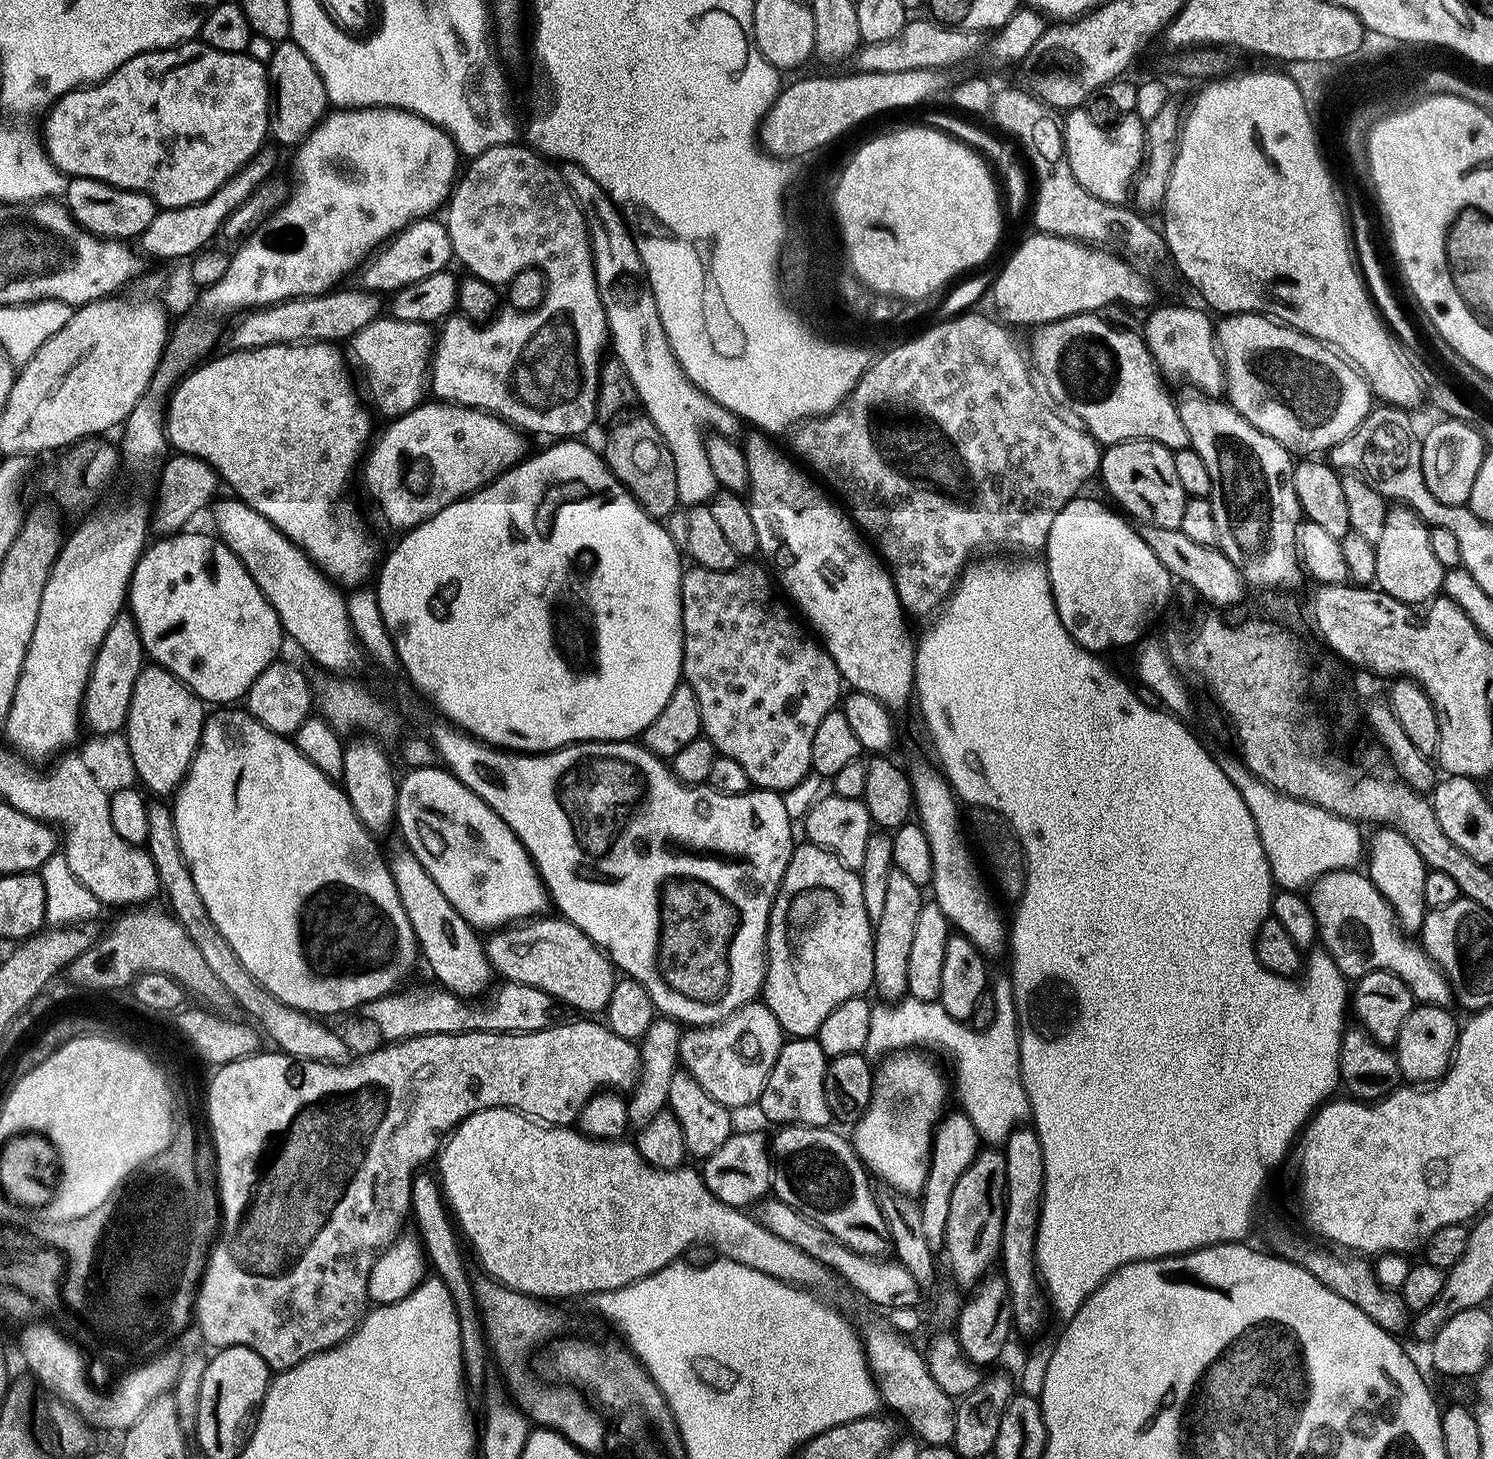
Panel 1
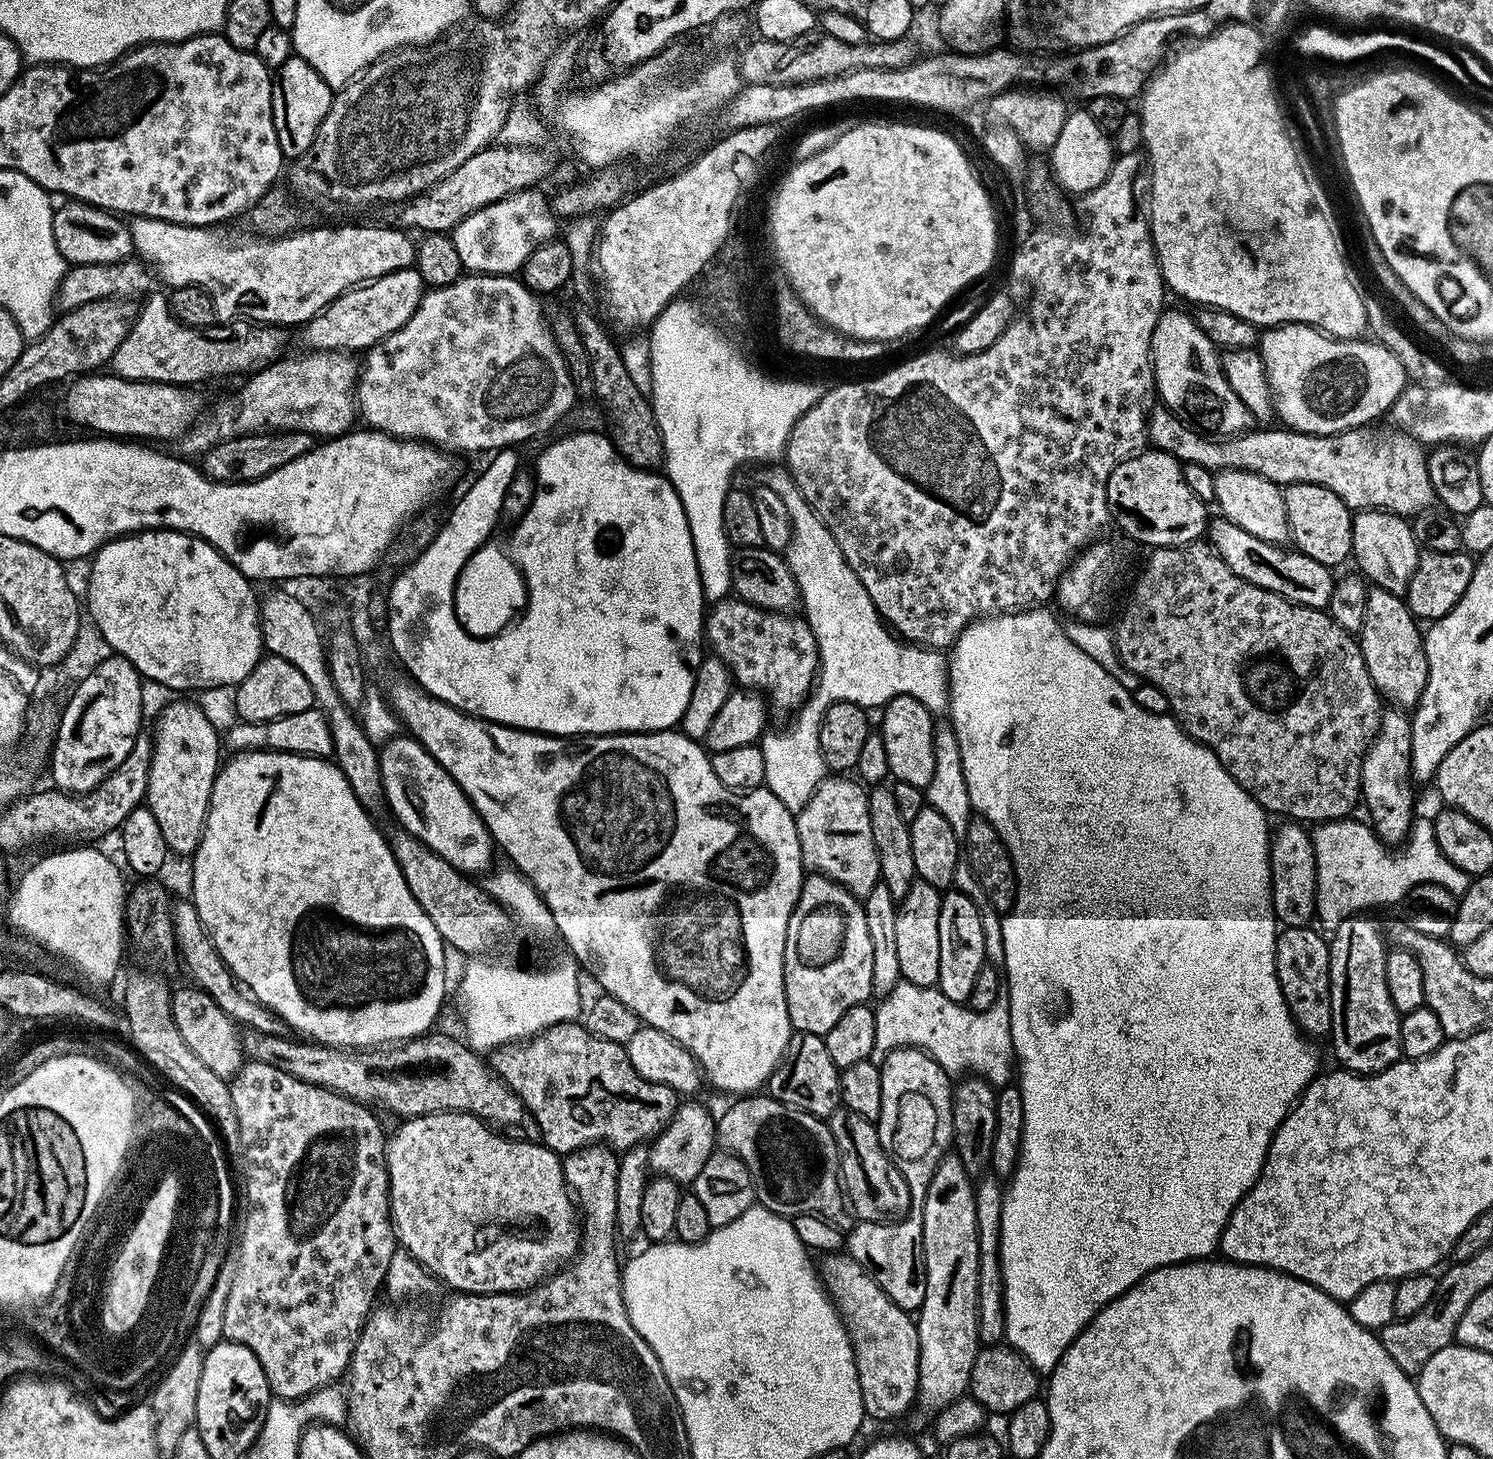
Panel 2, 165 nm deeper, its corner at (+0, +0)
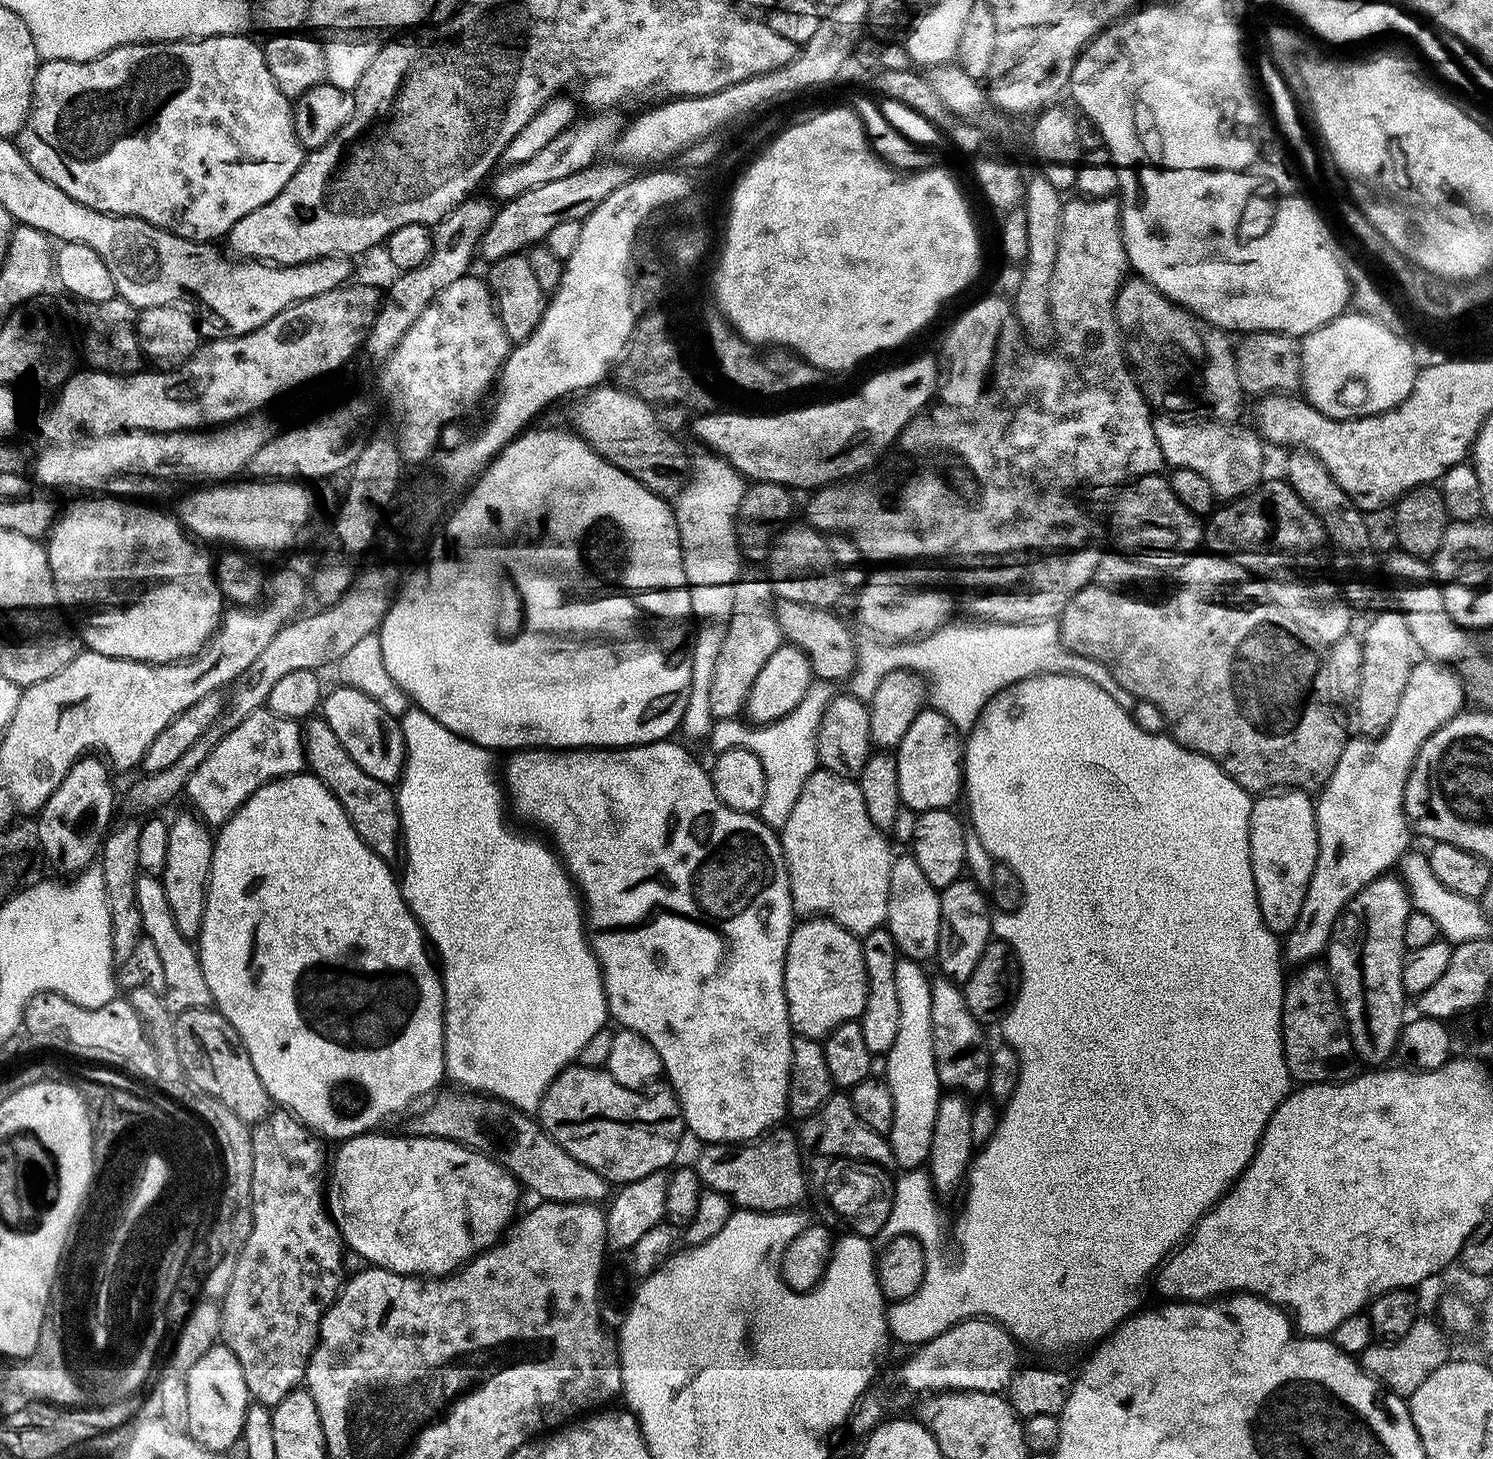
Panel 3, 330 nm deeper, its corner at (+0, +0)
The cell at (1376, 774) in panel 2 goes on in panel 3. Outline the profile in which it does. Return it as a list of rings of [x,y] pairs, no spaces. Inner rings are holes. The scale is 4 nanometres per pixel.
[[[1399,610],[1380,612],[1362,632],[1362,686],[1358,686],[1358,694],[1354,701],[1356,707],[1356,724],[1363,735],[1368,738],[1380,736],[1394,722],[1394,714],[1398,711],[1398,702],[1402,702],[1402,693],[1406,690],[1406,682],[1410,682],[1414,663],[1414,645],[1410,626],[1406,626],[1404,613]]]

